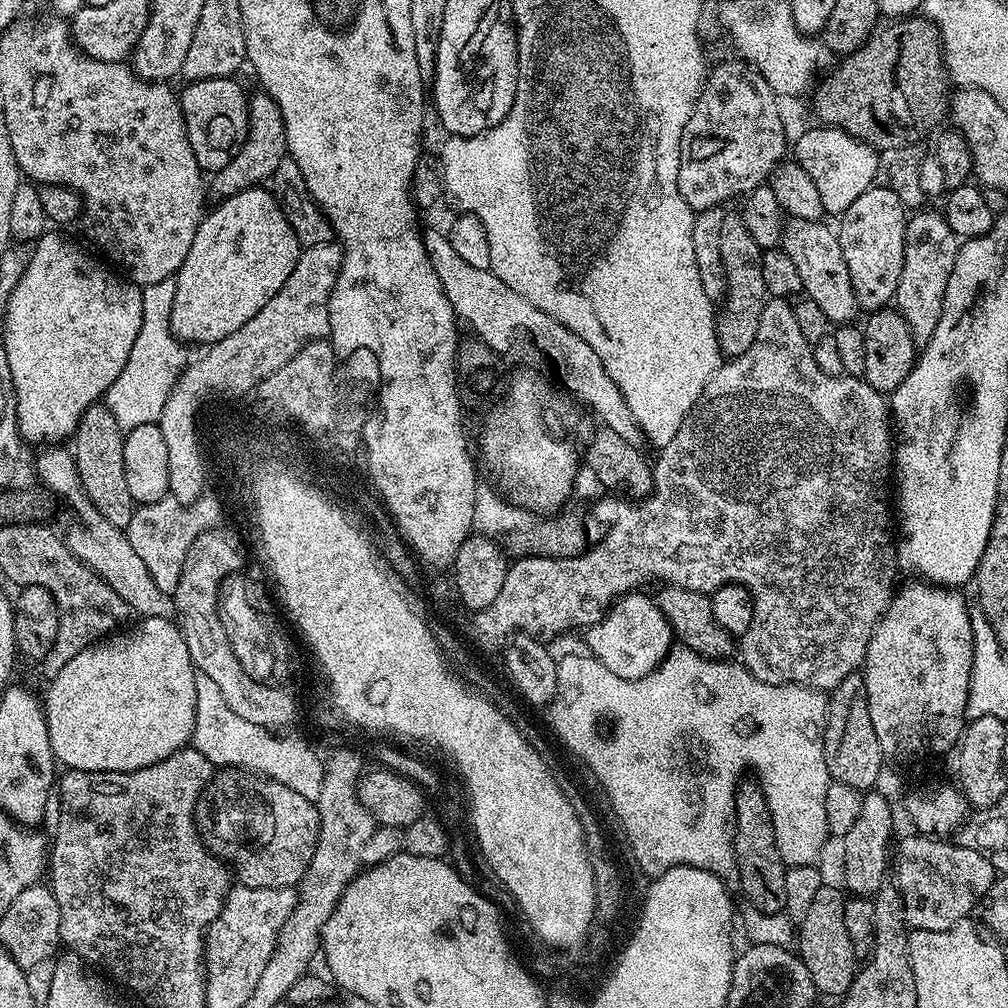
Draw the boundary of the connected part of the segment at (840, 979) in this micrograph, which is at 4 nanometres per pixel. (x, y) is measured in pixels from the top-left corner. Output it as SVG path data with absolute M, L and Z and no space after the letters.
M831 886L820 888L814 902L810 902L810 910L806 918L798 924L798 942L800 940L798 955L806 970L810 970L810 978L814 982L817 993L824 995L825 992L828 996L840 998L854 982L858 971L858 957L850 942L844 917L846 896L839 887L837 888Z

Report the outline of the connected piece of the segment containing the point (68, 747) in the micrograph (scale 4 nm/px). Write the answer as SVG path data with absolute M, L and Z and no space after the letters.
M146 616L139 621L140 625L132 633L117 631L109 634L103 640L88 644L86 650L74 654L58 674L51 677L48 693L43 693L42 703L44 706L44 717L46 726L50 734L50 746L52 753L56 755L57 761L65 769L86 770L87 772L133 772L142 770L146 766L154 766L170 754L174 754L178 749L185 747L191 741L192 731L194 730L194 714L196 713L196 695L194 694L194 678L197 671L192 666L190 650L186 650L186 638L182 638L180 625L175 619L166 616Z

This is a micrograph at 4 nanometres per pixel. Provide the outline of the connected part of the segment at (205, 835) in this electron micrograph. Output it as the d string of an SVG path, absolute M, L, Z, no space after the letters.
M230 768L217 771L212 779L208 781L208 785L204 787L204 792L200 795L200 799L196 801L196 830L201 842L212 853L219 856L225 865L230 866L235 879L245 888L290 888L299 885L301 878L306 874L306 866L310 866L310 858L314 858L319 829L320 819L313 801L302 798L302 794L297 794L295 790L290 790L290 786L282 786L282 782L270 780L266 776L253 774L248 770Z

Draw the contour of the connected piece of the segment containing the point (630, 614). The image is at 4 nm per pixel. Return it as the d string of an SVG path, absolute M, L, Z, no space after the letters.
M637 590L621 596L609 608L604 619L599 624L593 624L586 632L587 651L600 660L610 674L618 674L618 678L637 680L654 672L674 647L674 633L666 614L662 614L651 595L648 597L644 594Z

